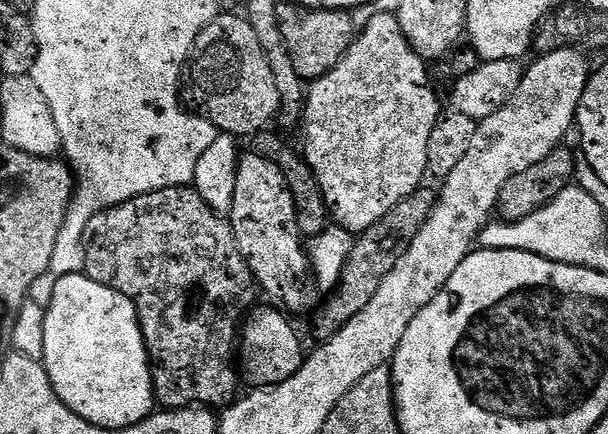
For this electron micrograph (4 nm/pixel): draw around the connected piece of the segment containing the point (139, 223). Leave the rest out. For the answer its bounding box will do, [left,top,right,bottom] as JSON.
[83,185,258,410]

